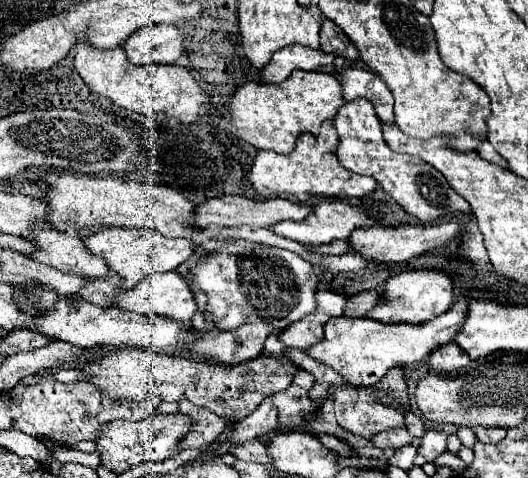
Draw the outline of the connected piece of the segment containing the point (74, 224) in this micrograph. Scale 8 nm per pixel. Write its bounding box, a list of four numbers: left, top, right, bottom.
[43,172,323,266]

